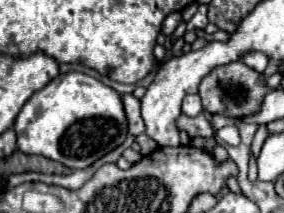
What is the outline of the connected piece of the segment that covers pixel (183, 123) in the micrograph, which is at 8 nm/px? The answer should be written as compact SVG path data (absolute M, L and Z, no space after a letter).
M181 114L179 120L177 120L177 128L185 130L191 138L195 138L195 136L211 138L215 134L211 122L203 114L197 114L197 116L185 116L185 114Z

